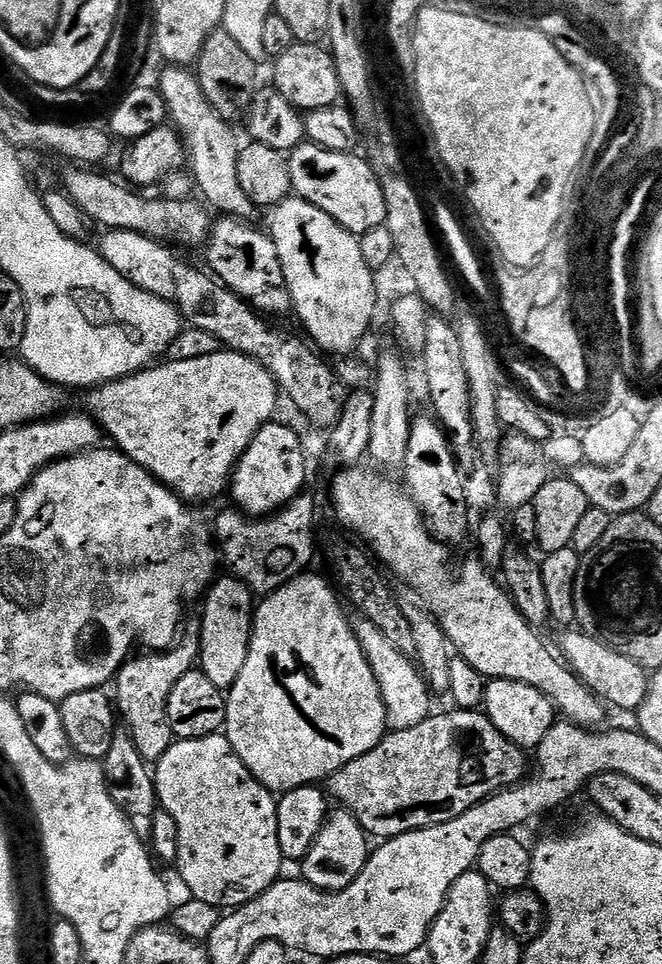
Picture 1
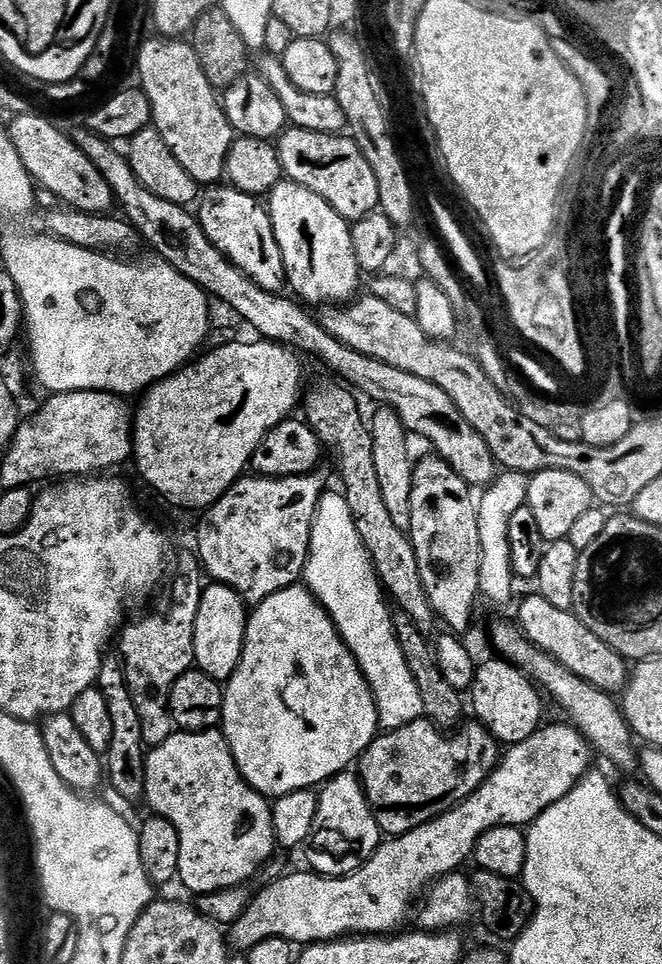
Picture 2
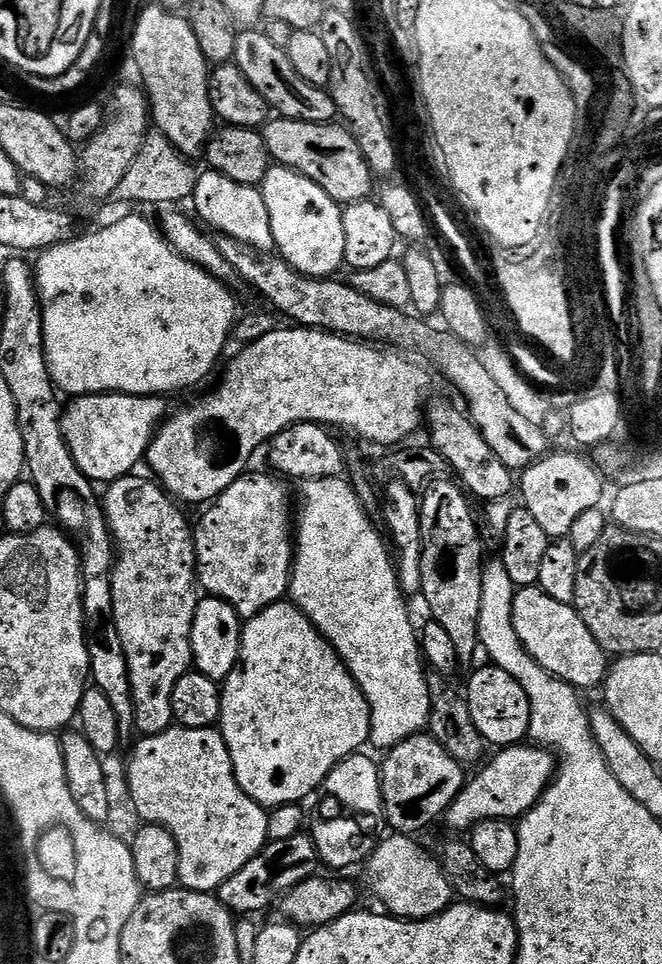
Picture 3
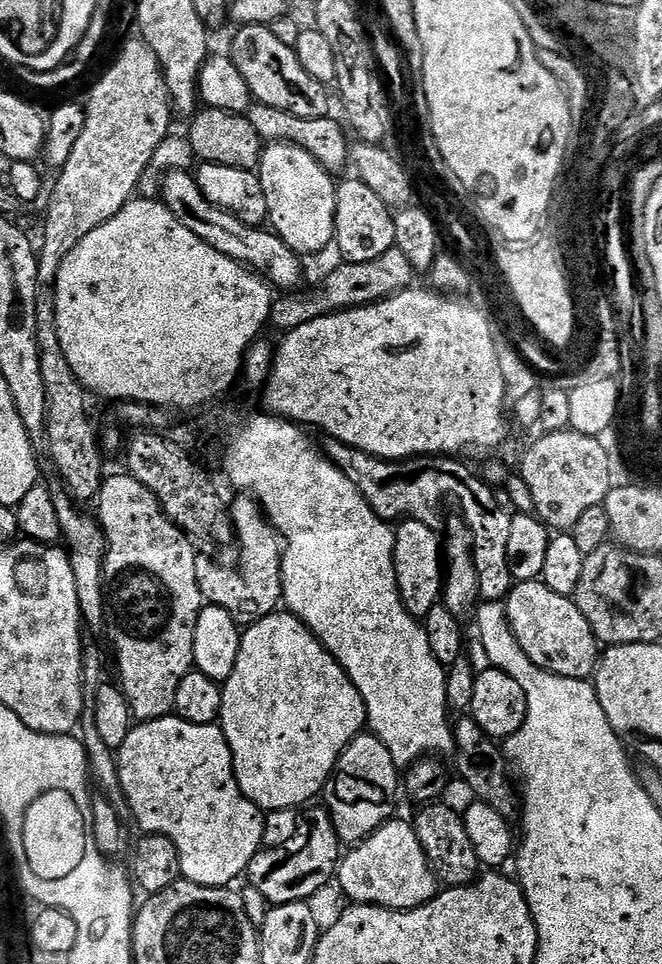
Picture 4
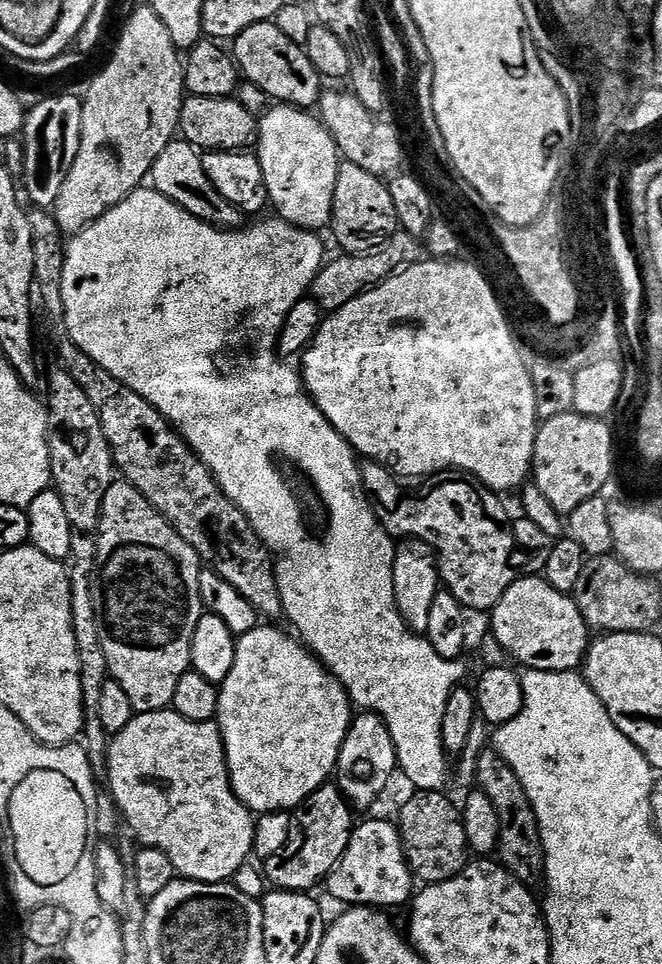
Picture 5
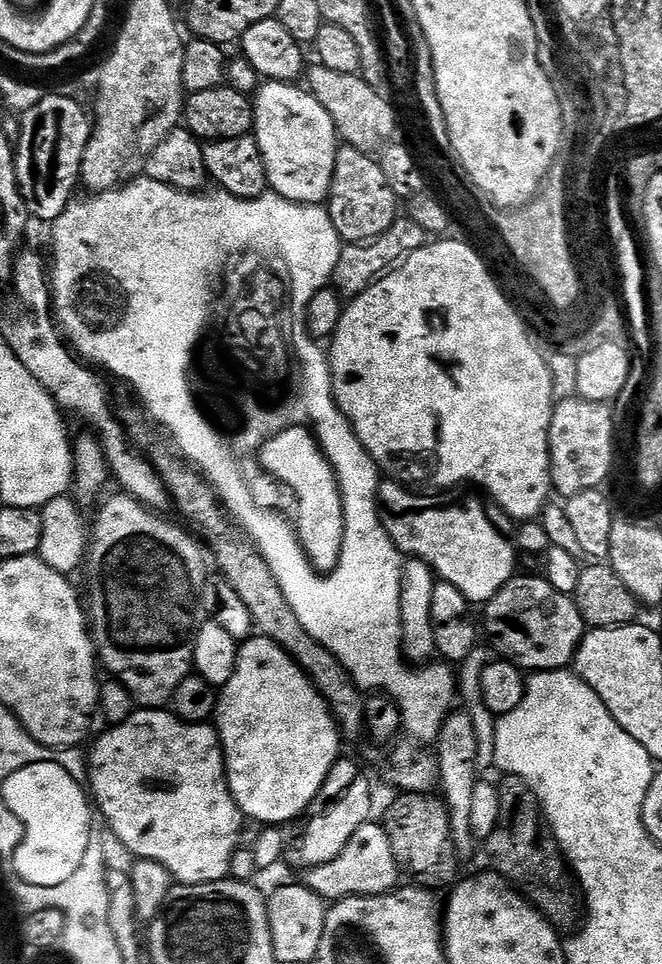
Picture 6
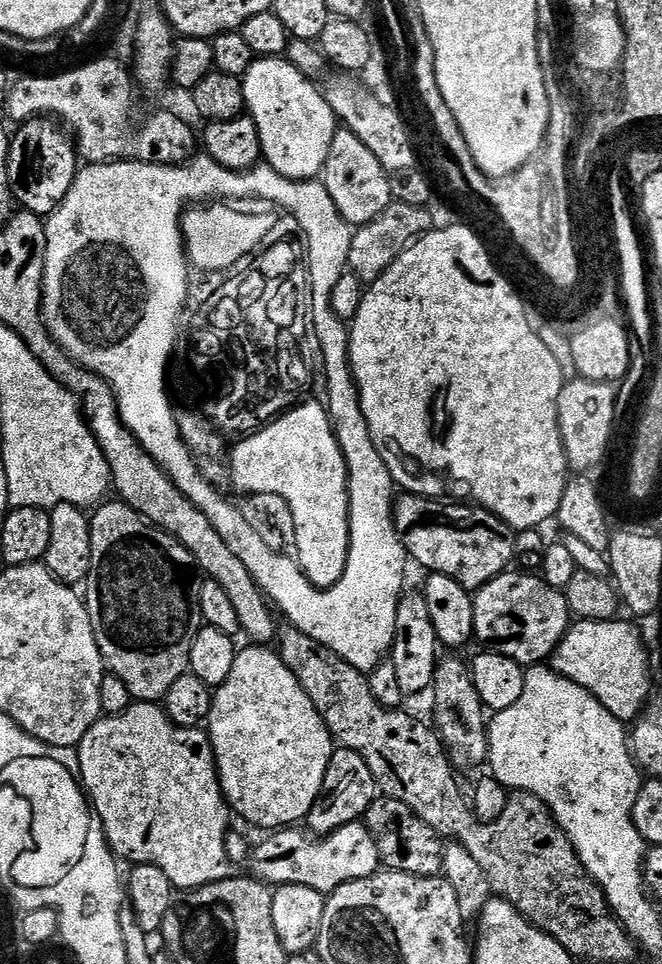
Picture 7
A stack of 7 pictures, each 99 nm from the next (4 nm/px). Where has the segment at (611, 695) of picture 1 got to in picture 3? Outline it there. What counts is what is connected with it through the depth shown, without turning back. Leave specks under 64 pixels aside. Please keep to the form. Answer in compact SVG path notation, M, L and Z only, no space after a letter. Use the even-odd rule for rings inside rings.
M539 586L522 588L517 591L514 598L512 617L514 618L514 630L518 630L518 638L522 642L522 646L551 676L557 676L559 680L564 680L577 690L599 689L603 685L610 667L609 653L605 652L597 642L594 634L590 634L586 622L582 622L582 618L571 604L554 602L554 598L550 598L550 594L543 592Z

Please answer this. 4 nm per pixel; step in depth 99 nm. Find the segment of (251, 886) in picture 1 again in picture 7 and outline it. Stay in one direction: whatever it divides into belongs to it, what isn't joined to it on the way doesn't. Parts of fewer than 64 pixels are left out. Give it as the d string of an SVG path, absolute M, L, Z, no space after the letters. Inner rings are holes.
M133 702L122 714L104 716L97 720L94 726L90 726L90 730L78 746L78 755L80 757L79 779L82 781L82 787L94 809L94 816L99 827L100 824L104 827L103 839L107 840L109 848L121 861L132 860L133 865L158 866L158 870L162 870L162 874L166 874L166 878L170 878L173 889L176 890L201 888L219 880L229 879L228 816L230 817L230 809L227 800L224 798L224 792L220 789L220 775L216 773L216 755L212 749L212 739L209 738L203 727L180 728L175 722L168 719L167 712L159 703Z

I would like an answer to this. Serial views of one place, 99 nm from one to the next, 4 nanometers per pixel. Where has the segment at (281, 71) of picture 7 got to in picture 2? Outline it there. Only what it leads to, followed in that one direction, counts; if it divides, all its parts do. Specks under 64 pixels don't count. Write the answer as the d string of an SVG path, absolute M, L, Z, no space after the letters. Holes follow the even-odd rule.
M290 179L276 185L275 190L267 197L266 207L272 219L274 238L278 238L278 246L282 250L282 262L288 275L287 287L293 288L291 291L301 301L309 300L312 304L320 304L319 306L340 306L351 301L357 295L356 287L360 284L362 273L358 258L354 258L354 242L349 221L343 220L334 210L334 206L330 206L330 202L318 198L314 190L306 190L306 186L298 186Z

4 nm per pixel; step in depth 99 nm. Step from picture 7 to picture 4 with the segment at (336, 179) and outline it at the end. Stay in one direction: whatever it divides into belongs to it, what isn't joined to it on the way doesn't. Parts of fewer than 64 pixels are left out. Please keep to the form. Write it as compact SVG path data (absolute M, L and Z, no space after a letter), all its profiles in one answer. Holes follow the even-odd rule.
M358 178L340 180L336 186L336 209L334 210L334 248L340 251L341 261L353 264L354 262L374 262L374 258L382 258L386 250L396 247L394 222L396 221L393 209L388 207L366 182Z

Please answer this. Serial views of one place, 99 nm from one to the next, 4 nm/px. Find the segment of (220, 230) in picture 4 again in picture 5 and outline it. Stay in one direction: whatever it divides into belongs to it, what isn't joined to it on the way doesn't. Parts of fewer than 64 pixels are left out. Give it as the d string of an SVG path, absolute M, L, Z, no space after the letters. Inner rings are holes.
M183 138L172 140L166 146L166 150L158 154L150 173L150 184L157 192L170 198L170 202L182 206L186 214L194 214L194 218L207 224L215 224L221 230L236 230L245 223L245 213L240 212L230 202L226 202L226 198L222 198L222 194L214 190L214 182L206 178L206 170L202 170L200 149L188 144Z

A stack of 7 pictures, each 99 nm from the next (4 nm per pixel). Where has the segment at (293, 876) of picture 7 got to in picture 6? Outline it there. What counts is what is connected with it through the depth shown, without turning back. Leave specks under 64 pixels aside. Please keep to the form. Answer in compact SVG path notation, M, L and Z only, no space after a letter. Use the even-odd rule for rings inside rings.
M379 823L363 824L338 858L326 862L317 868L307 869L306 883L326 902L345 900L348 896L381 896L393 891L401 883L400 865L394 858L394 850L390 850L390 838L384 833Z

